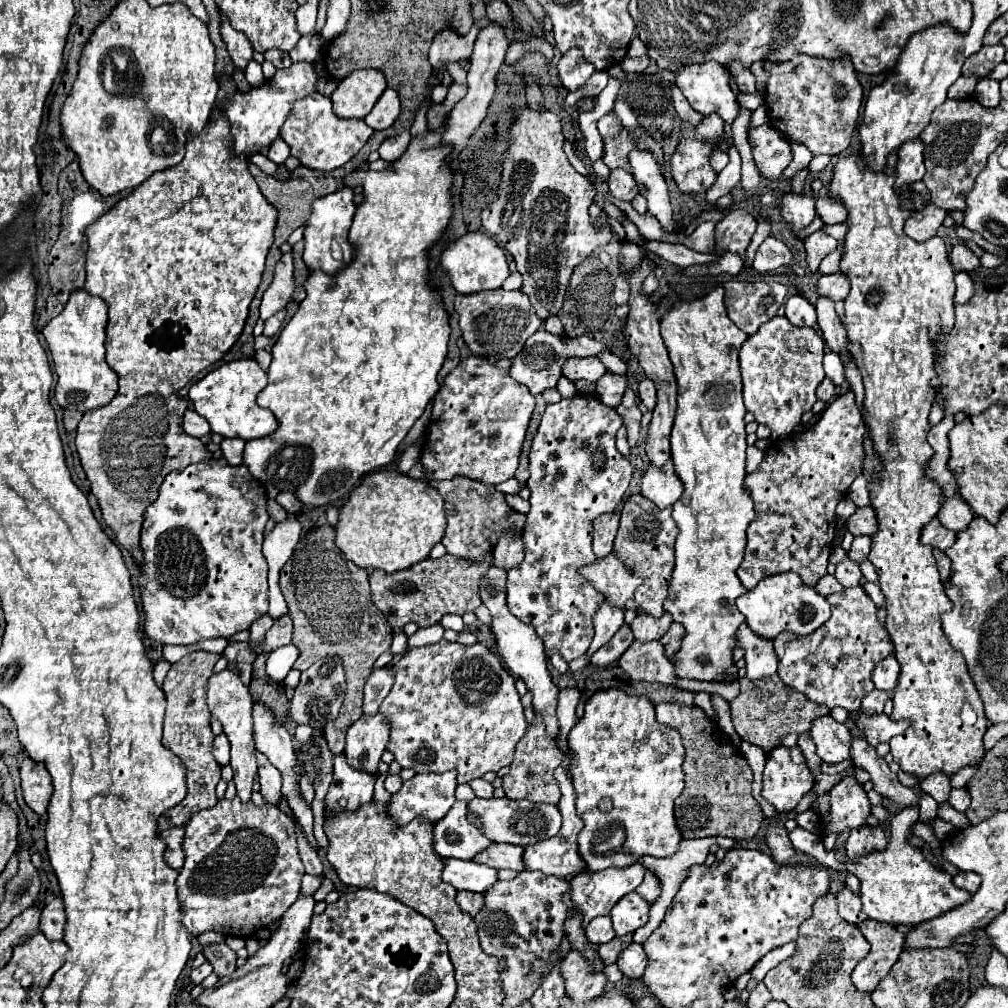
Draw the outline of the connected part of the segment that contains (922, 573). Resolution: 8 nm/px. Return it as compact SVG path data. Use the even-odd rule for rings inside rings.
M862 156L842 158L842 160L836 164L836 168L834 168L834 180L832 180L832 184L830 184L830 192L832 192L834 196L840 196L842 204L844 204L846 210L850 212L850 214L848 214L850 230L848 230L846 240L844 240L846 252L844 252L844 256L842 256L842 260L840 260L842 272L850 278L850 294L848 294L846 300L844 300L844 318L842 318L842 324L846 326L846 334L848 334L848 340L850 340L850 344L852 344L852 346L848 346L848 352L854 356L854 362L856 362L858 370L860 370L862 376L864 376L864 390L866 390L866 394L864 394L864 416L862 416L862 420L864 420L864 424L866 424L866 428L868 428L868 436L870 436L870 440L872 440L874 452L878 454L878 458L880 458L880 462L882 462L882 480L878 478L878 484L876 484L876 482L870 482L870 484L868 484L868 490L870 490L870 506L874 508L876 518L878 518L878 532L876 532L874 536L870 536L870 538L872 538L872 548L870 548L868 560L874 564L874 568L876 568L876 572L878 572L878 586L882 588L882 594L884 594L884 598L886 598L886 612L888 612L888 616L886 616L886 630L888 630L888 634L890 634L890 638L892 638L892 642L894 642L896 660L900 662L900 676L898 676L898 684L896 684L894 694L892 694L894 710L892 710L890 718L892 718L892 720L902 720L902 718L910 720L908 730L906 730L904 734L894 736L888 744L890 744L890 754L892 754L894 762L898 762L900 768L902 768L906 774L912 774L918 782L922 782L924 778L928 778L928 776L934 774L934 772L944 772L946 776L954 776L960 768L980 764L982 758L984 758L984 754L986 754L982 738L984 738L984 734L986 734L986 730L988 730L988 720L986 720L986 716L984 716L984 704L982 704L982 700L980 700L980 696L978 696L978 690L976 690L976 686L974 686L974 682L972 682L972 678L970 678L970 674L968 674L966 662L964 662L962 654L956 652L956 650L950 646L950 642L948 642L948 638L946 638L946 634L944 634L944 630L942 630L940 614L946 612L946 610L950 610L950 608L952 608L952 602L950 602L948 596L944 594L944 586L942 586L940 574L938 574L938 570L936 570L936 560L934 560L934 556L932 556L932 548L920 542L920 532L922 532L924 524L930 522L930 520L936 516L936 512L940 510L940 498L942 498L940 486L938 486L930 476L924 474L926 464L928 464L930 458L934 456L934 454L932 454L932 452L934 452L932 446L928 446L926 434L928 434L928 430L930 430L930 424L928 424L930 406L932 406L932 402L934 402L934 378L936 378L934 362L936 362L936 358L938 358L936 340L938 340L938 336L948 334L950 328L954 326L954 302L952 302L952 298L954 298L956 286L954 286L954 270L952 270L952 266L950 266L950 262L948 262L948 258L946 258L946 246L944 246L942 238L934 236L932 240L926 240L926 242L914 242L912 238L908 238L908 236L904 234L904 222L906 222L908 216L912 214L912 210L902 210L900 204L898 204L902 198L908 196L908 192L904 192L904 194L896 194L896 192L894 192L894 170L890 170L890 172L888 172L888 170L884 170L884 172L874 172L874 170L868 170L868 168L862 168L862 166L864 166L864 164L862 164Z

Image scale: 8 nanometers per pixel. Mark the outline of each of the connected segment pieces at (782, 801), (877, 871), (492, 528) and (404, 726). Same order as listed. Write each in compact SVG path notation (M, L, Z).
M778 746L774 752L770 752L764 766L762 796L778 812L792 812L802 800L802 796L812 790L812 786L814 776L810 774L798 746Z
M916 806L896 812L896 816L890 820L890 842L882 852L866 854L854 862L848 860L842 864L842 870L854 874L860 880L860 896L864 904L862 910L872 920L890 924L920 924L964 904L970 898L966 890L958 890L954 886L950 874L938 870L932 862L924 858L922 850L908 844L916 822Z
M454 478L454 480L438 480L430 482L442 496L444 496L444 508L446 508L446 534L442 538L442 544L446 550L458 558L466 558L472 562L480 562L486 554L492 552L498 538L512 526L518 526L518 530L526 524L526 516L520 512L514 512L506 502L504 494L498 492L494 486L486 486L482 482L470 480L470 478Z
M440 640L440 642L430 644L430 646L422 646L422 648L412 648L412 650L408 650L408 654L394 664L394 674L396 674L394 686L392 686L390 694L386 696L386 700L382 702L380 714L392 724L388 750L394 754L396 762L398 762L402 768L414 768L418 774L442 774L442 772L448 772L448 770L456 770L456 772L458 772L458 784L466 784L466 782L470 782L470 780L474 780L474 778L482 778L486 772L498 772L502 766L510 766L510 762L512 762L512 758L514 758L516 744L518 744L518 740L524 736L528 722L526 722L526 718L524 718L524 710L522 710L520 696L518 696L516 686L514 686L514 678L504 670L504 666L500 664L500 658L498 658L498 654L496 654L494 650L486 648L486 646L480 644L480 642L476 642L476 644L472 644L472 646L462 646L462 644L458 644L458 642Z

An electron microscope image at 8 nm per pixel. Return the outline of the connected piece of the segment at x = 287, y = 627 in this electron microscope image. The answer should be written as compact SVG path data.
M282 616L274 622L274 626L266 632L266 652L272 652L278 646L286 646L292 640L292 618L290 616Z

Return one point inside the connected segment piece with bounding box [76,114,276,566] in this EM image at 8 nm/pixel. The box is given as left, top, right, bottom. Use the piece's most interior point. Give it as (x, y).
(178, 262)

